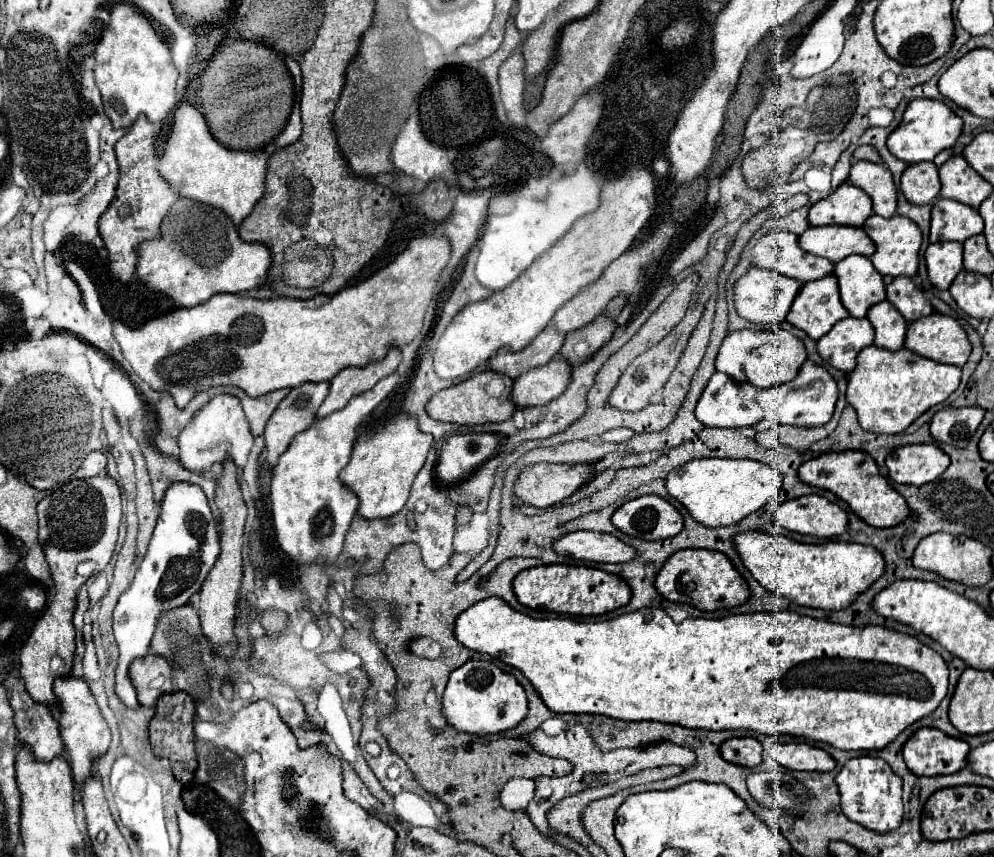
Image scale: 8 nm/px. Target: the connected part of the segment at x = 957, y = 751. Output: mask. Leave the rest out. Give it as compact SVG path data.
M920 728L902 746L902 758L916 776L940 776L964 768L968 750L966 742L948 738L936 728Z

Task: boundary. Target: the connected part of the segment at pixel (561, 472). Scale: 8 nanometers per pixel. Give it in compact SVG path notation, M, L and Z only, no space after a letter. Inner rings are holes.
M530 464L520 470L512 492L528 506L548 508L574 494L592 470L592 464Z

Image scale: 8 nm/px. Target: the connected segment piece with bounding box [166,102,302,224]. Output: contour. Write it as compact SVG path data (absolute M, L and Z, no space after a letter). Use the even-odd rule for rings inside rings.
M182 102L176 112L174 112L174 126L172 126L172 160L168 158L168 170L166 176L172 176L172 180L168 180L168 184L176 186L174 190L180 196L216 206L220 210L224 210L234 224L240 224L254 208L254 204L258 202L258 198L264 194L264 176L266 176L266 160L272 152L276 152L278 148L284 148L292 142L296 142L296 138L300 136L302 126L300 126L300 112L292 110L286 128L280 132L280 136L270 142L268 146L260 148L260 150L250 150L250 152L236 152L236 150L228 150L224 146L220 146L206 122L204 116L188 102ZM196 176L196 188L178 188L184 186L188 180L194 180Z

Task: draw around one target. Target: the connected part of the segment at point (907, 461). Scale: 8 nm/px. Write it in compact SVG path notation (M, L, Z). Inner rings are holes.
M912 444L894 450L886 458L888 478L896 484L924 486L940 478L950 458L934 444Z

